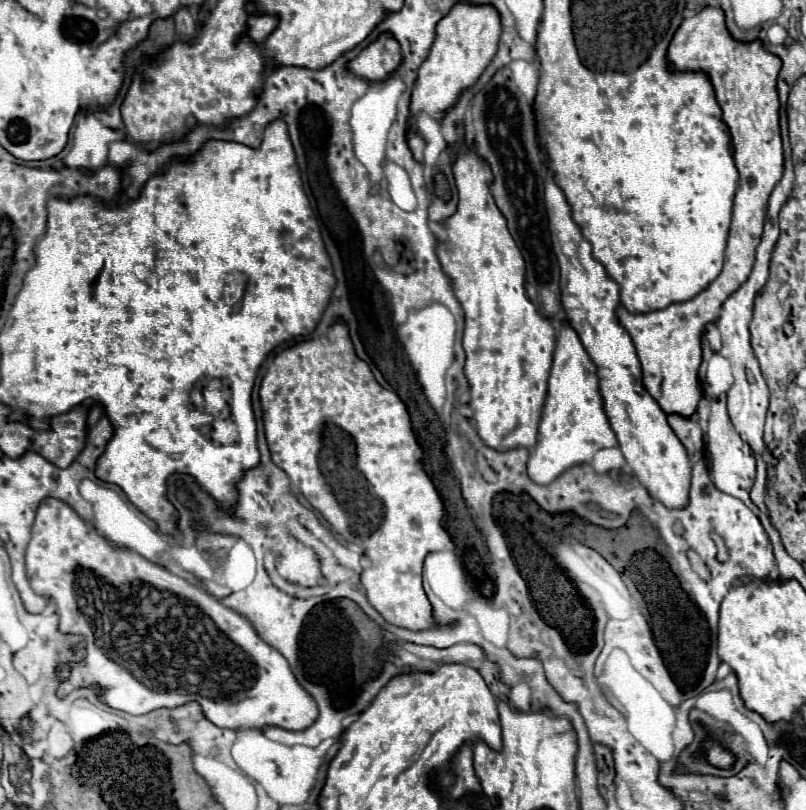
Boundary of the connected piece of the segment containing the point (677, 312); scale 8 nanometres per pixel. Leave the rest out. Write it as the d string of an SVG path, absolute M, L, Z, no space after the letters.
M705 7L691 19L685 19L681 27L675 31L669 49L667 49L667 61L669 67L677 73L683 71L703 71L713 89L717 103L721 107L721 119L729 129L731 143L733 143L733 159L735 167L739 171L739 187L735 193L733 201L733 217L731 217L731 227L729 227L729 237L727 237L727 251L725 251L725 265L721 275L697 297L685 301L685 303L673 303L665 309L659 311L649 311L649 313L629 313L623 305L617 309L619 323L627 329L631 335L637 357L641 361L641 371L643 371L643 387L647 393L659 403L659 407L667 415L681 415L681 417L691 417L701 399L701 389L699 389L699 367L703 361L701 353L701 337L705 333L705 327L709 323L715 323L721 315L721 305L727 301L731 293L735 293L751 275L753 261L755 261L755 249L759 245L761 233L763 233L763 223L765 223L765 213L767 213L767 201L773 191L773 187L779 183L783 175L783 147L781 147L781 135L779 135L779 97L777 97L777 75L781 69L779 57L771 55L761 41L753 43L739 43L735 41L727 27L725 27L725 15L719 7Z

